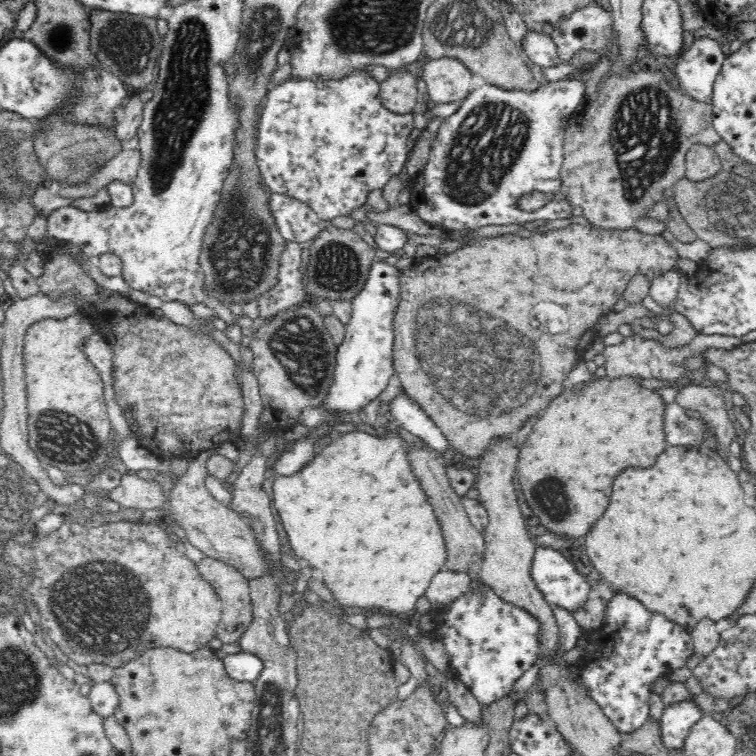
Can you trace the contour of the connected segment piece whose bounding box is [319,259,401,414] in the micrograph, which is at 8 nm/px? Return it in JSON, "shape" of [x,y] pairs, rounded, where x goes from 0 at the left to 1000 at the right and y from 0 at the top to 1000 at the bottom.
{"shape":[[[497,343],[485,354],[485,364],[479,381],[463,396],[464,414],[462,425],[455,430],[454,451],[446,456],[446,484],[443,505],[431,532],[422,542],[448,542],[448,545],[474,546],[487,532],[500,526],[512,513],[522,488],[520,487],[520,421],[526,405],[530,358],[516,347]]]}

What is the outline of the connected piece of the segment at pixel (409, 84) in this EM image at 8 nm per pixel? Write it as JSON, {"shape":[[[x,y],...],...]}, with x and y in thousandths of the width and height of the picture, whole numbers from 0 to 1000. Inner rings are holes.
{"shape":[[[537,91],[519,95],[509,106],[500,108],[500,114],[503,138],[519,151],[548,149],[561,136],[550,102]]]}

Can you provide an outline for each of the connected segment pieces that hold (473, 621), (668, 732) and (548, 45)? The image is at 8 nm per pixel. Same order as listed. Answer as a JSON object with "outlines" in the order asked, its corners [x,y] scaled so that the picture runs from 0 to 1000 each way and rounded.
{"outlines":[[[[624,769],[619,786],[570,816],[569,839],[560,841],[585,847],[594,881],[638,933],[675,918],[683,901],[709,876],[712,824],[697,810],[664,796],[638,770]]],[[[917,919],[907,926],[880,933],[873,967],[876,967],[876,978],[882,992],[889,995],[902,989],[914,960],[918,960],[931,947],[931,939],[926,937],[926,931],[921,929]]],[[[698,38],[698,42],[690,50],[690,56],[688,56],[687,63],[690,63],[689,69],[704,79],[706,85],[712,85],[717,90],[741,85],[733,54],[722,44]]]]}

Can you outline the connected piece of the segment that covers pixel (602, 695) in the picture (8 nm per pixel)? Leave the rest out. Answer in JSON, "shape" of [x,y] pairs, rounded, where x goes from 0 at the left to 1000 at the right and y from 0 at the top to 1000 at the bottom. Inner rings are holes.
{"shape":[[[816,784],[804,794],[804,815],[798,831],[776,841],[779,857],[774,860],[779,880],[767,886],[770,899],[783,925],[819,968],[840,967],[857,950],[858,918],[862,905],[918,864],[913,836],[903,827],[884,820],[874,812],[854,807],[836,791]]]}

